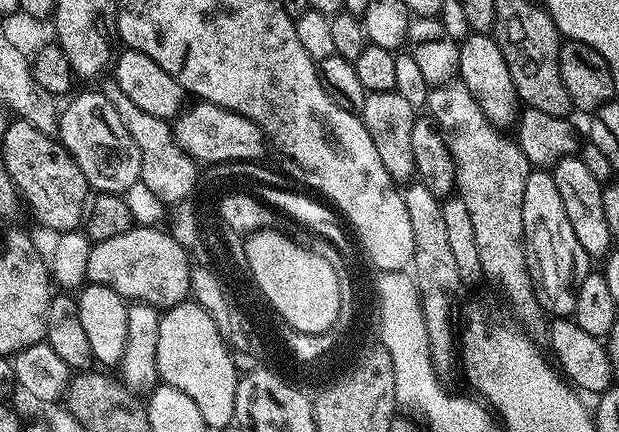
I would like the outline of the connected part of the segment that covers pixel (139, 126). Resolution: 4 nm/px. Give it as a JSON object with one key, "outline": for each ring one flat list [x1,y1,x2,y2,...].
{"outline":[[106,81,106,84,100,87,102,94,116,105,116,113,120,113,120,121,128,128,128,133,132,133,132,141,136,141,136,149,140,149,140,173,142,174,140,182,148,185,156,197,167,205,182,205,186,202,194,191,194,186,198,183,199,164,194,158,181,147,174,139,174,128,167,120,160,117,152,117,144,113,144,109,139,109,133,101,128,101,124,93,113,81]]}

